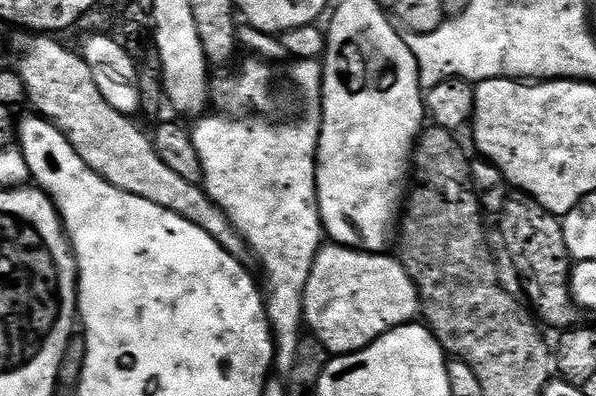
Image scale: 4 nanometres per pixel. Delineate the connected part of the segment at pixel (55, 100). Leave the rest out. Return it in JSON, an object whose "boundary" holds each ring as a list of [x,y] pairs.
{"boundary":[[[48,34],[25,37],[20,44],[24,53],[20,56],[18,71],[27,103],[32,103],[36,107],[33,109],[67,138],[70,146],[78,150],[78,158],[82,158],[90,170],[106,178],[106,182],[118,190],[146,198],[146,202],[154,202],[154,206],[162,206],[162,210],[170,210],[186,218],[186,222],[194,222],[194,226],[206,230],[206,234],[217,240],[231,256],[244,258],[249,255],[244,239],[203,187],[186,182],[186,178],[170,170],[170,166],[158,158],[152,136],[144,133],[133,117],[114,110],[114,106],[102,98],[102,90],[98,90],[98,82],[94,82],[94,74],[90,74],[90,66],[79,51],[71,52],[66,45],[56,41],[59,39]]]}

